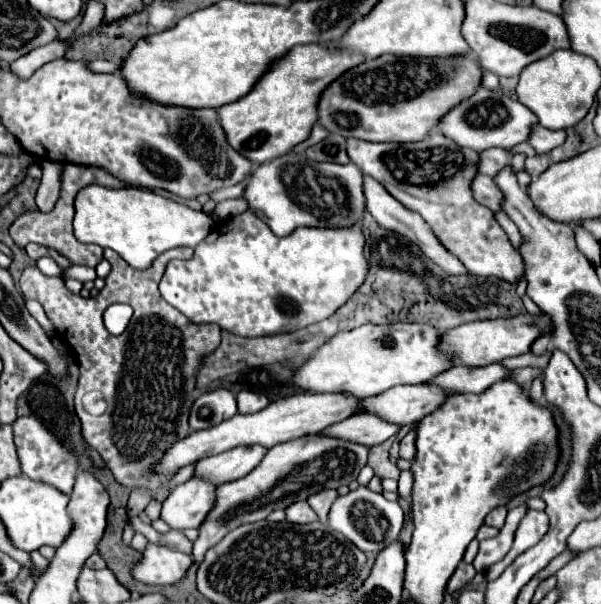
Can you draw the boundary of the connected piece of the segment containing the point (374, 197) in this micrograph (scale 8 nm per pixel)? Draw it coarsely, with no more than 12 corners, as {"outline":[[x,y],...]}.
{"outline":[[364,176],[374,220],[412,240],[450,276],[470,274],[432,228]]}

